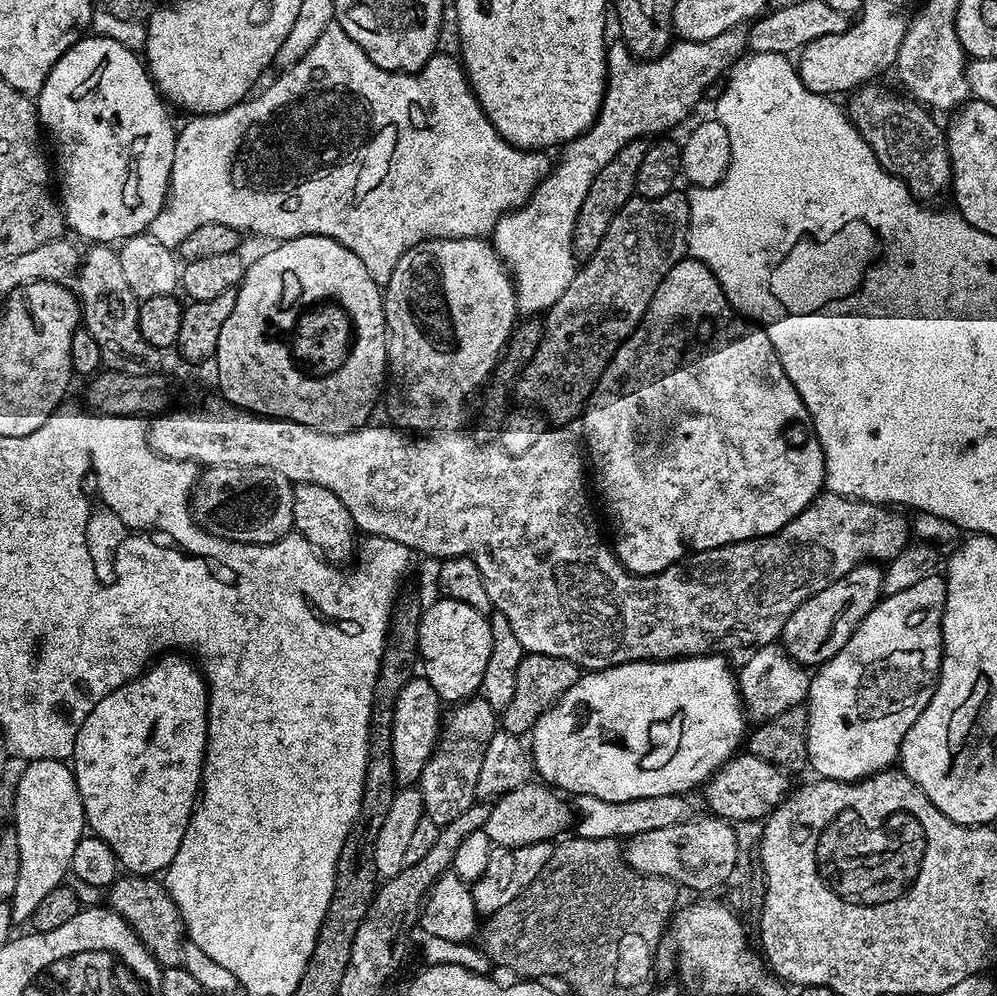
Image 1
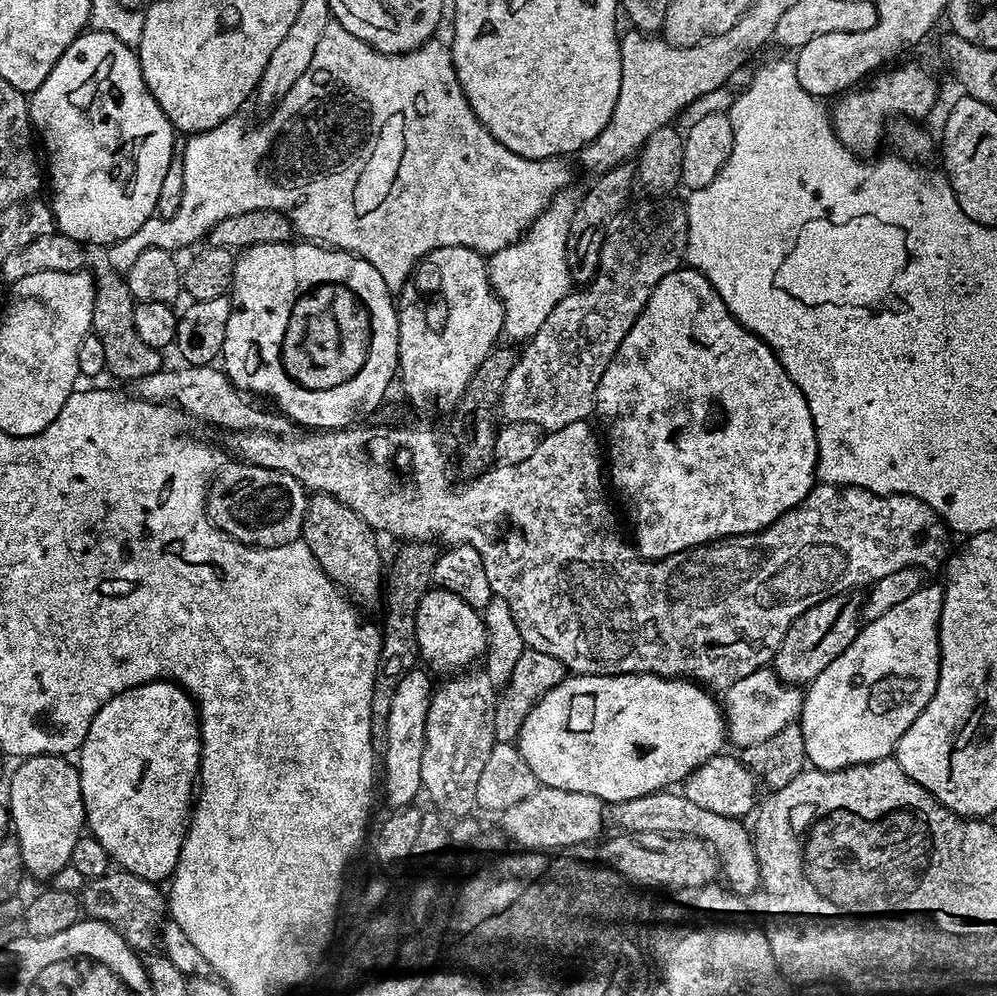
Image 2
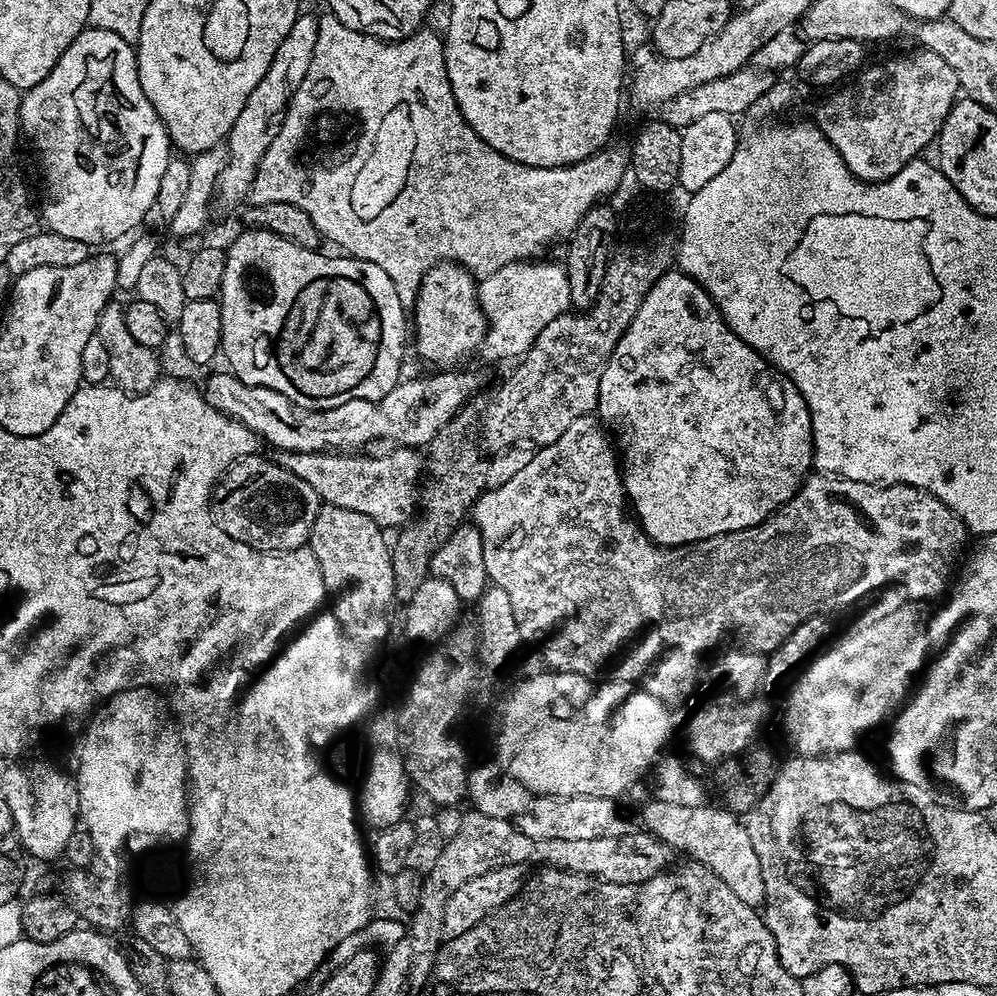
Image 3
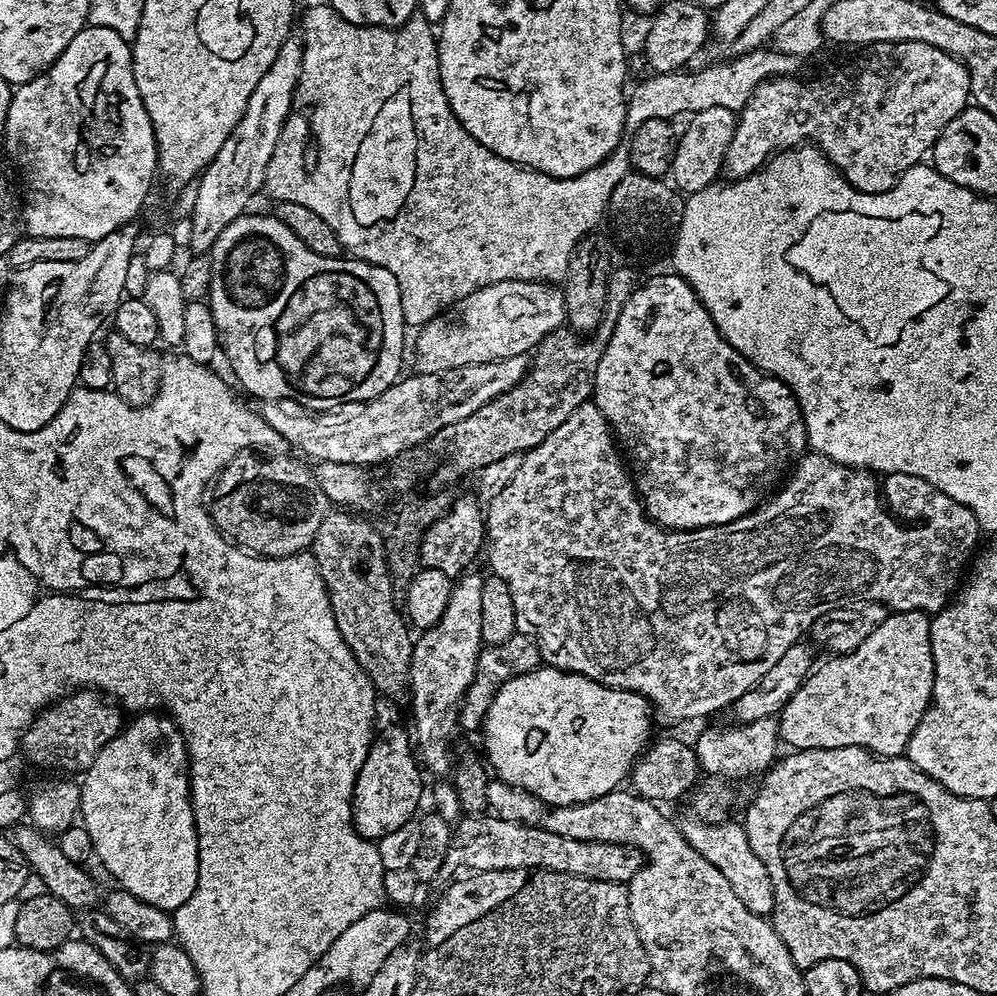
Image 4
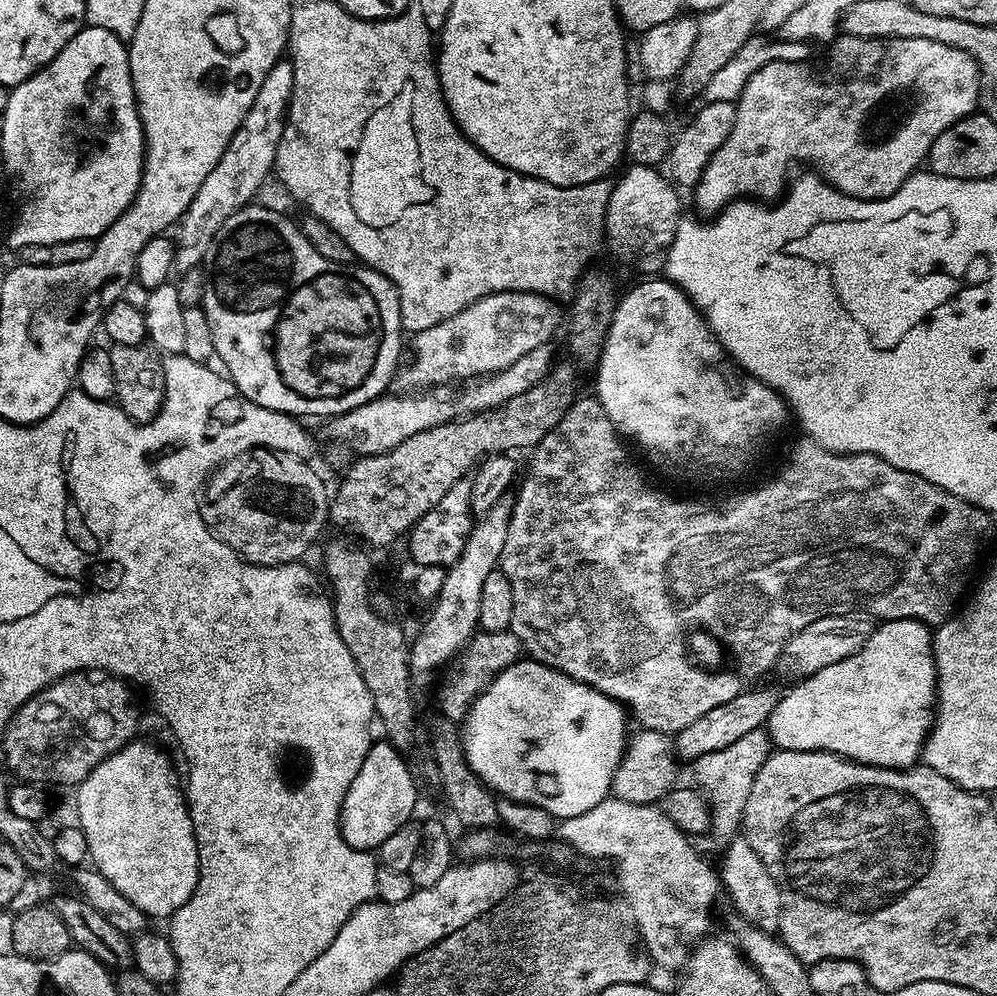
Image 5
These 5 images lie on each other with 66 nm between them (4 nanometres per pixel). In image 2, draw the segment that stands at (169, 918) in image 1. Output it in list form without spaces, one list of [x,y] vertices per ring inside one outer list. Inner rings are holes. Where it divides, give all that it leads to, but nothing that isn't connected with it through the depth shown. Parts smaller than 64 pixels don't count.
[[[109,870],[97,880],[85,883],[82,891],[82,912],[85,917],[101,920],[111,928],[117,928],[130,947],[137,950],[152,947],[155,949],[158,933],[165,923],[168,910],[168,901],[160,888],[157,881],[138,878],[138,874],[133,872]]]

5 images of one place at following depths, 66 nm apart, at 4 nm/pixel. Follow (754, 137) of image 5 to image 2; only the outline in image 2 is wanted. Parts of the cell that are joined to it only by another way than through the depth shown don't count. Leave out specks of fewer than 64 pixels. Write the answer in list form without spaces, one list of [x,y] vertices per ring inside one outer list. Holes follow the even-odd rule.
[[[904,64],[901,66],[901,68],[896,68],[897,66],[889,67],[887,70],[881,70],[875,75],[871,77],[867,81],[868,88],[864,88],[865,86],[857,86],[841,95],[839,99],[835,101],[836,109],[833,107],[830,112],[830,119],[832,121],[833,128],[836,129],[836,137],[848,147],[848,149],[851,150],[851,152],[857,153],[857,154],[872,154],[872,151],[875,150],[876,147],[879,146],[880,140],[882,144],[882,137],[885,135],[886,132],[886,125],[891,121],[893,118],[907,118],[910,120],[914,120],[917,122],[923,121],[925,118],[924,115],[927,114],[928,111],[931,110],[932,107],[936,104],[936,80],[934,77],[931,76],[930,73],[927,72],[924,68],[919,68],[916,64]]]

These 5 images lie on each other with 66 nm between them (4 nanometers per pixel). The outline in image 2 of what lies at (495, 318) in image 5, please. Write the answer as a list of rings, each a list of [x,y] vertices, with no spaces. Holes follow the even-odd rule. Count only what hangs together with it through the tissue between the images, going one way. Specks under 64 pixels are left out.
[[[568,194],[558,196],[519,240],[487,257],[488,280],[504,307],[505,337],[519,342],[531,340],[534,334],[538,334],[538,326],[546,322],[550,310],[554,310],[573,287],[566,262],[566,238],[575,209],[573,197]]]

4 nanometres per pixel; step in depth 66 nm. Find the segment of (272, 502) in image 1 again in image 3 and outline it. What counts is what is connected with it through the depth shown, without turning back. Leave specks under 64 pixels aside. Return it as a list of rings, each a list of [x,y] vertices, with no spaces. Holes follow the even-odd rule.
[[[260,454],[244,459],[244,484],[232,484],[232,492],[228,492],[220,504],[213,500],[210,504],[212,517],[218,527],[226,530],[230,538],[260,552],[285,552],[305,547],[321,506],[319,494],[306,486],[302,478],[281,464],[276,463],[272,468],[268,468],[268,460],[260,464]],[[260,488],[264,488],[264,492],[260,492]],[[256,508],[264,508],[264,512],[256,512]],[[300,508],[308,508],[308,512],[300,516]]]

